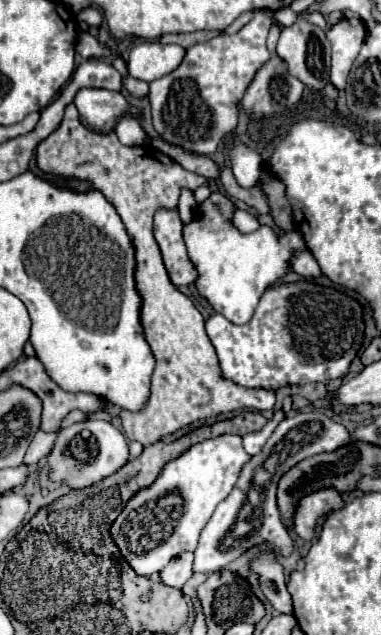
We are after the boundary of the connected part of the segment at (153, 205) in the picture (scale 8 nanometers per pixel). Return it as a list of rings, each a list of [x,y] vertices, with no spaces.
[[[67,104],[61,126],[37,146],[35,160],[41,172],[59,172],[63,178],[89,182],[93,190],[103,192],[103,196],[121,216],[135,248],[135,288],[141,296],[139,320],[145,340],[149,342],[155,356],[155,370],[151,376],[149,402],[145,408],[139,412],[119,412],[127,438],[149,446],[163,436],[177,432],[179,428],[187,428],[193,422],[215,418],[219,414],[243,408],[259,412],[271,410],[275,406],[273,390],[243,388],[231,380],[221,378],[217,354],[213,352],[213,344],[209,344],[209,336],[205,332],[205,320],[193,302],[171,284],[161,260],[159,246],[153,238],[155,212],[161,208],[177,208],[183,188],[193,192],[199,186],[209,186],[211,180],[185,170],[175,160],[151,146],[123,146],[115,132],[99,134],[87,130],[79,122],[75,104]]]

